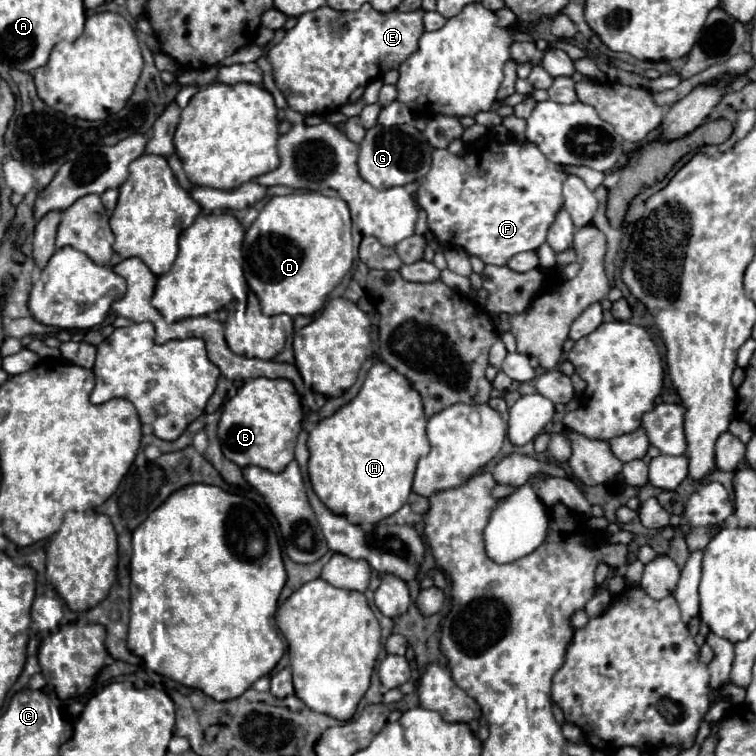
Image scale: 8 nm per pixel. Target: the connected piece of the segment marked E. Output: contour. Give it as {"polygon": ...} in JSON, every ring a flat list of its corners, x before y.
{"polygon":[[368,3,362,5,358,11,334,11,324,5,316,11,304,13,302,17,298,17,294,29,286,31,284,39,272,45,266,55,272,65,274,83,286,97,290,109,302,115,326,115,326,111,334,113,348,103,348,97,356,87,368,85,372,79,380,77,380,73,398,69,400,63,406,61,406,57,410,57,418,49,418,39,424,33,424,13,426,11,422,9,410,13,402,13,396,9,390,13,380,13]]}

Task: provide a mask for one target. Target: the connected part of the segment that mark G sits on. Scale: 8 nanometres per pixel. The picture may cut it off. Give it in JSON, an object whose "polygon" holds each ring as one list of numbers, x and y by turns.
{"polygon":[[376,125,366,131,364,141,360,143,358,169,364,181,376,189,388,189,394,185,408,185,416,179,422,179,430,169,432,147,426,137,416,127,400,127,396,133,382,125]]}

